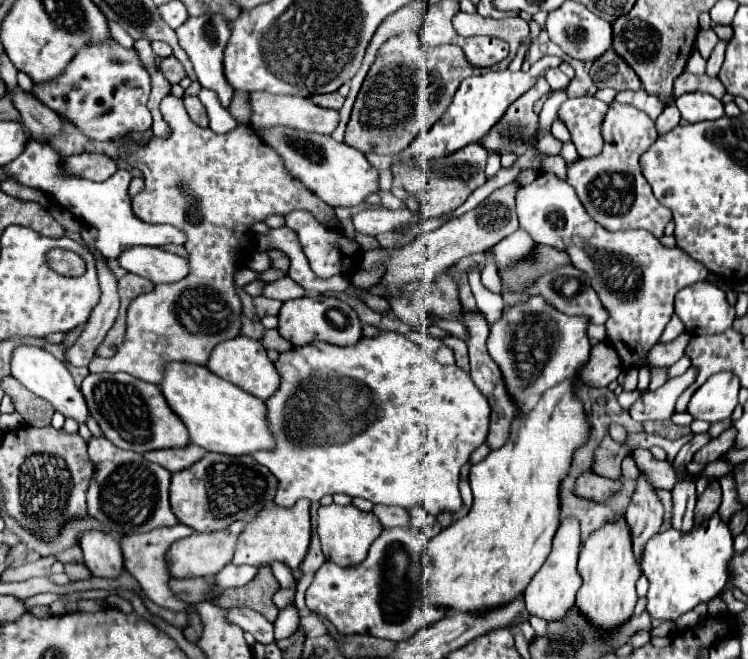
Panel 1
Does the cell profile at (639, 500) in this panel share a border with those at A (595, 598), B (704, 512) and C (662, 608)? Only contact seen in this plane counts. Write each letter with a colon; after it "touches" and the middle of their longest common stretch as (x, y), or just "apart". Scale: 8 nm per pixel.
A: touches (631, 541)
B: apart
C: touches (645, 547)

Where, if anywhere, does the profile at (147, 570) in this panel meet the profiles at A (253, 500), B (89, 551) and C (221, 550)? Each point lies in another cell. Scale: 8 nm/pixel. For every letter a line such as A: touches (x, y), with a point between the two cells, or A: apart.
A: touches (188, 526)
B: touches (123, 556)
C: touches (169, 549)

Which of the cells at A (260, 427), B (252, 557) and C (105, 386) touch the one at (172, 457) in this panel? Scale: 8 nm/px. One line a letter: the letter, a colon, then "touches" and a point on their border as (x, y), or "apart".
A: touches (198, 445)
B: apart
C: touches (167, 447)

